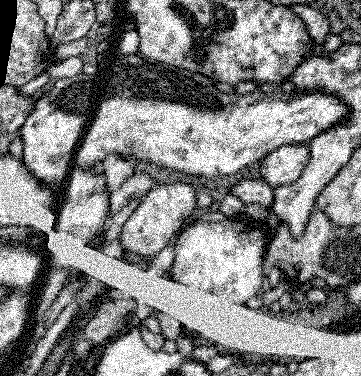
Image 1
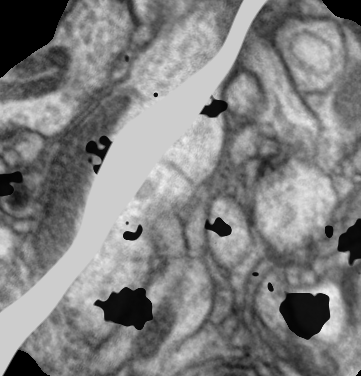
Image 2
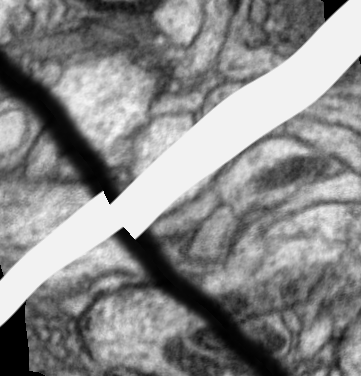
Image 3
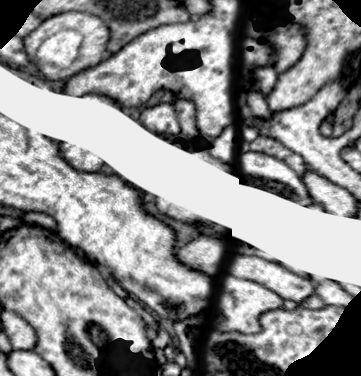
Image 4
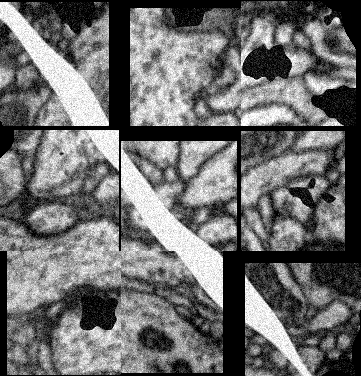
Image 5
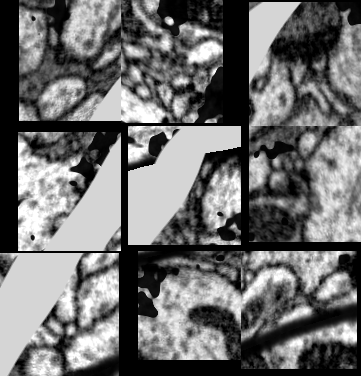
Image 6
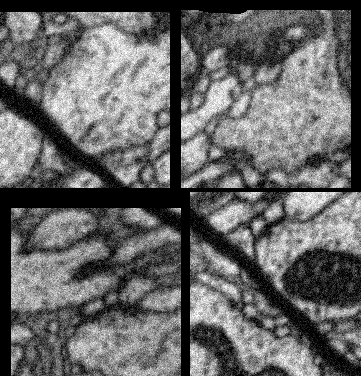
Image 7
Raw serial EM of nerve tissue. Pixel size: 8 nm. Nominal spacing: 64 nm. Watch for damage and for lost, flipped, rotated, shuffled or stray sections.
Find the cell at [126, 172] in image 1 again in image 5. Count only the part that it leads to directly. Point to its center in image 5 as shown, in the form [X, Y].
[222, 228]

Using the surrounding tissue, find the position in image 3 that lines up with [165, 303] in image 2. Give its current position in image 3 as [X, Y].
[287, 178]

